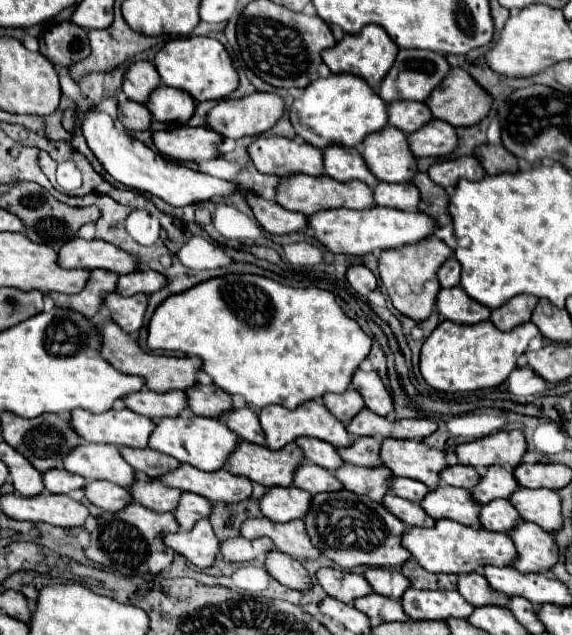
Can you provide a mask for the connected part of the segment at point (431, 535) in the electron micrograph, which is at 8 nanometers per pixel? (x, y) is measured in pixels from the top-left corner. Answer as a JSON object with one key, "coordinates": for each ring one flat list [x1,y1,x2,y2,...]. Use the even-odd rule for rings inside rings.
{"coordinates":[[440,519,436,523,436,527,432,527,432,529,410,527,408,533,404,533,402,543,424,569,428,569,430,573,446,573,446,575,476,573,486,565,512,567,518,557,518,553,514,549,514,541,506,533,464,527,450,519]]}

